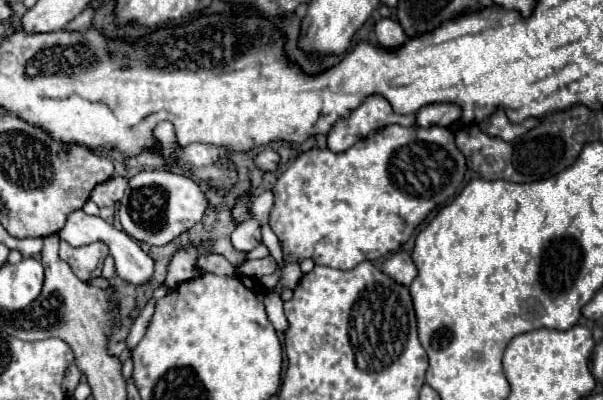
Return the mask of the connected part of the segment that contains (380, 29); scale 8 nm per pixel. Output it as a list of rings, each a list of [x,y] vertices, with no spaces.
[[[380,19],[376,23],[376,39],[382,49],[398,49],[408,41],[400,23],[396,23],[392,19]]]

